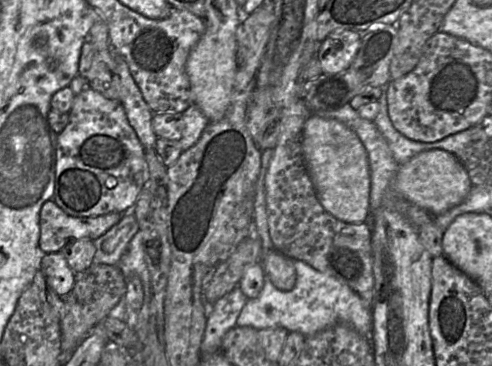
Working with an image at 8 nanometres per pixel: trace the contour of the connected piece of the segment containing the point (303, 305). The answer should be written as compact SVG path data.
M296 259L290 261L297 275L294 288L290 291L277 289L264 271L264 286L260 295L248 299L236 326L250 326L258 331L283 327L289 332L297 331L308 337L330 326L347 324L360 334L370 337L373 326L371 304L335 277L314 269L306 262Z

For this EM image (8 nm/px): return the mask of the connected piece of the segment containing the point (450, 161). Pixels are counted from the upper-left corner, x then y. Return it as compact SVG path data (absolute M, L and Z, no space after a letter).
M443 150L424 151L401 164L392 182L390 192L437 216L461 204L473 184L462 163Z

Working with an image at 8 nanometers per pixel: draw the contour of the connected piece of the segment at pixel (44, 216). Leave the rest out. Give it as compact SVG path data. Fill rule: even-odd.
M53 200L44 203L40 211L39 247L44 253L60 252L70 241L88 238L92 241L105 234L122 219L123 213L112 212L100 216L74 217L65 213Z

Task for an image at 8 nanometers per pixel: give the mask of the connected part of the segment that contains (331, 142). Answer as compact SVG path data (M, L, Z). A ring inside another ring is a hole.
M311 114L301 140L306 168L322 207L346 223L367 223L370 217L371 172L367 151L358 135L336 119Z

